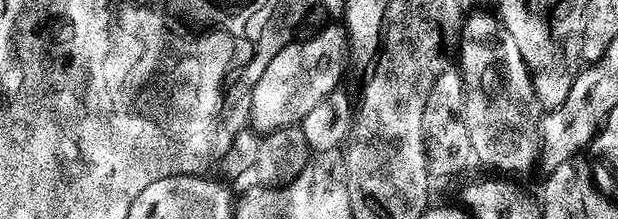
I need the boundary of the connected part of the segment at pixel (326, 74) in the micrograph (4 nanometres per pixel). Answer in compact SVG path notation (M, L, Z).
M325 27L315 35L308 35L305 41L292 39L278 51L278 55L274 55L274 59L270 59L270 63L266 63L266 71L258 75L258 83L254 83L254 87L246 97L248 117L252 120L250 125L256 133L263 135L273 133L276 129L285 129L287 125L299 126L304 117L310 115L311 109L316 104L327 101L333 96L331 93L335 91L336 83L340 79L340 71L344 67L344 49L346 50L345 34L337 29Z

